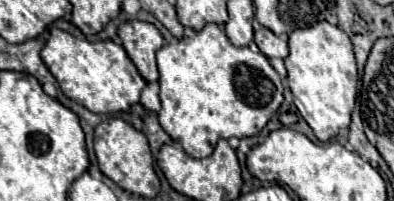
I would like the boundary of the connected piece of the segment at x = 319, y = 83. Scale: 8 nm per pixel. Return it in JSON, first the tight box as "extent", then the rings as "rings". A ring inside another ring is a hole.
{"extent":[284,21,358,143],"rings":[[[318,21],[306,29],[294,29],[290,33],[288,47],[290,47],[290,53],[284,59],[284,67],[288,71],[288,85],[294,95],[294,105],[298,107],[306,123],[312,127],[314,135],[326,143],[342,127],[348,127],[351,123],[352,109],[355,107],[356,93],[358,93],[358,69],[356,69],[352,42],[340,27],[330,25],[328,21]]]}

